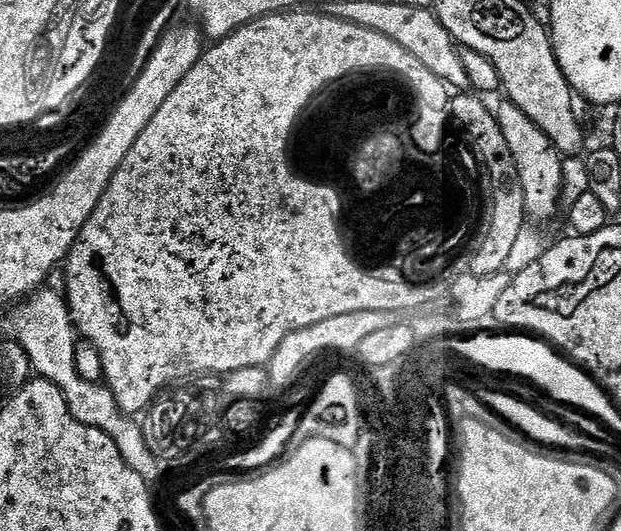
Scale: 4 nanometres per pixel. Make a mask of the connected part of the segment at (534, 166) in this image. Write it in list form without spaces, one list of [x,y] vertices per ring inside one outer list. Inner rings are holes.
[[[509,102],[503,104],[501,108],[495,109],[496,121],[502,126],[502,134],[510,146],[510,154],[514,154],[518,178],[522,178],[522,190],[526,194],[526,210],[533,221],[548,220],[556,212],[556,203],[559,205],[562,200],[564,187],[562,154],[518,106]]]

